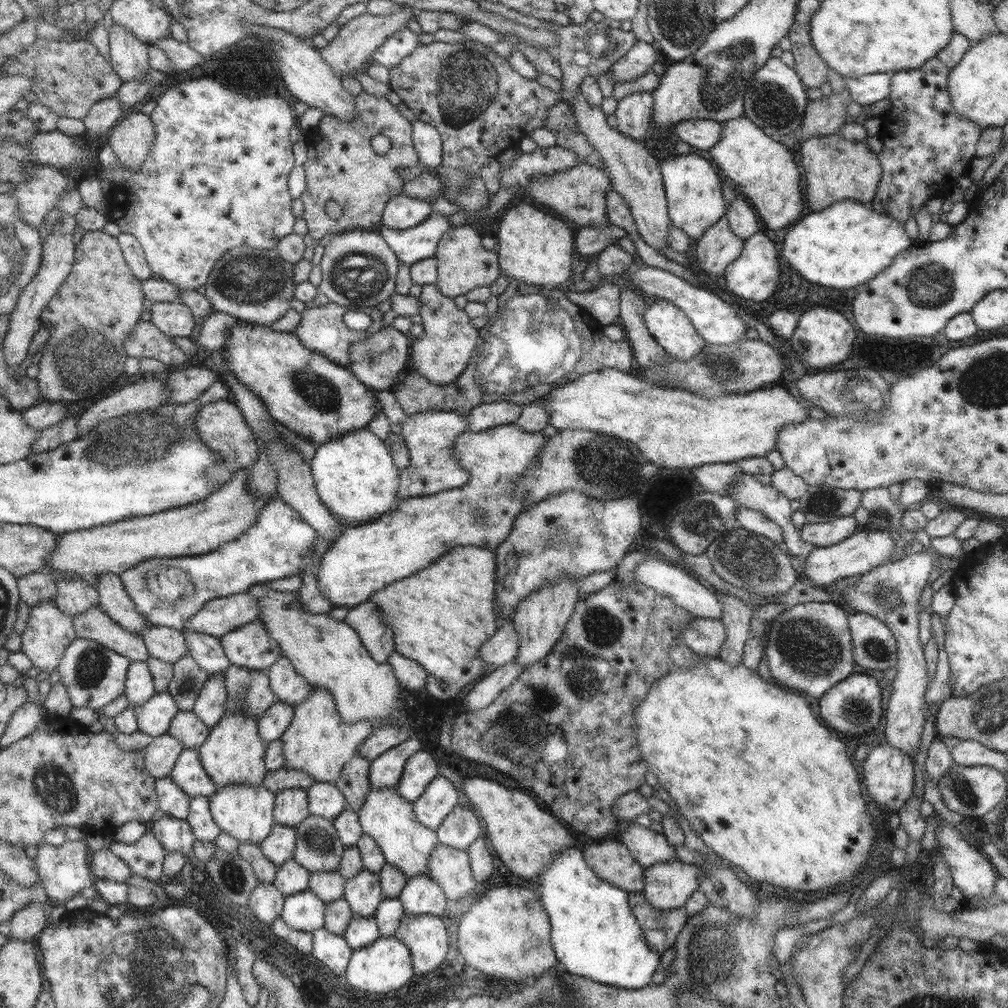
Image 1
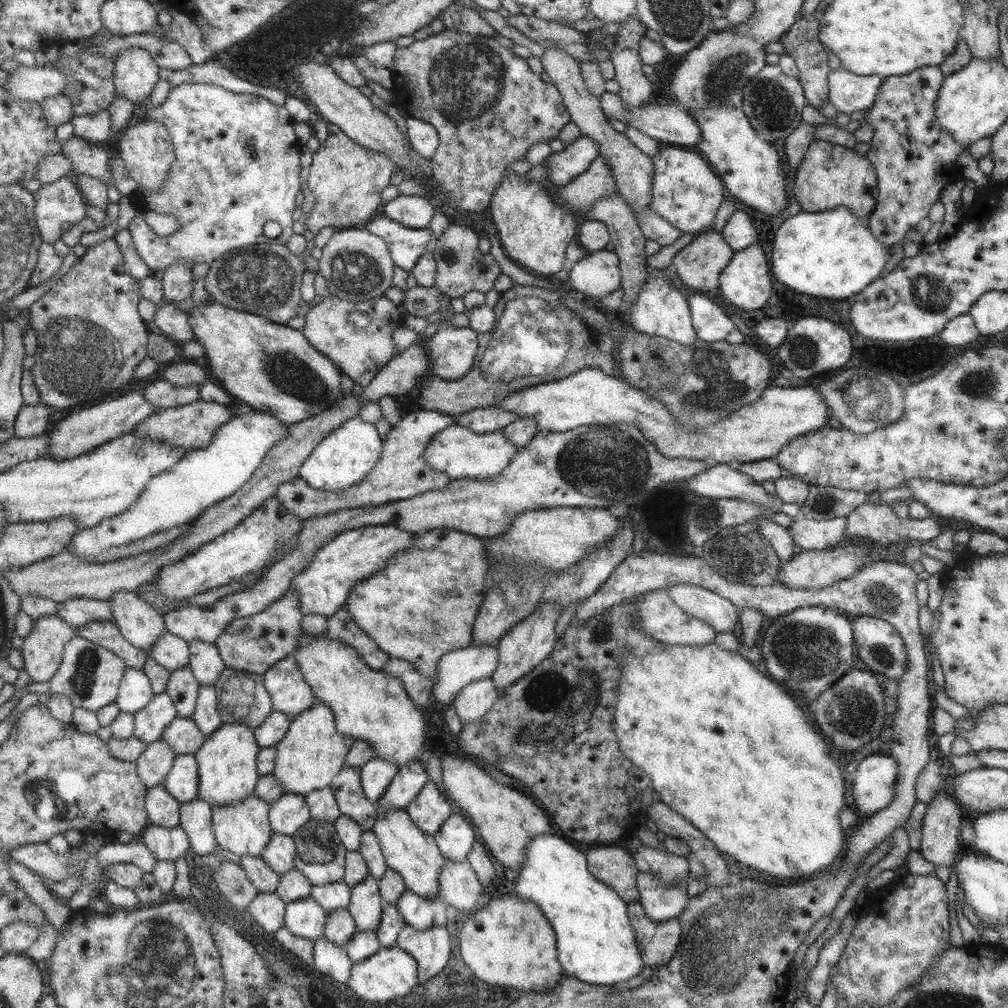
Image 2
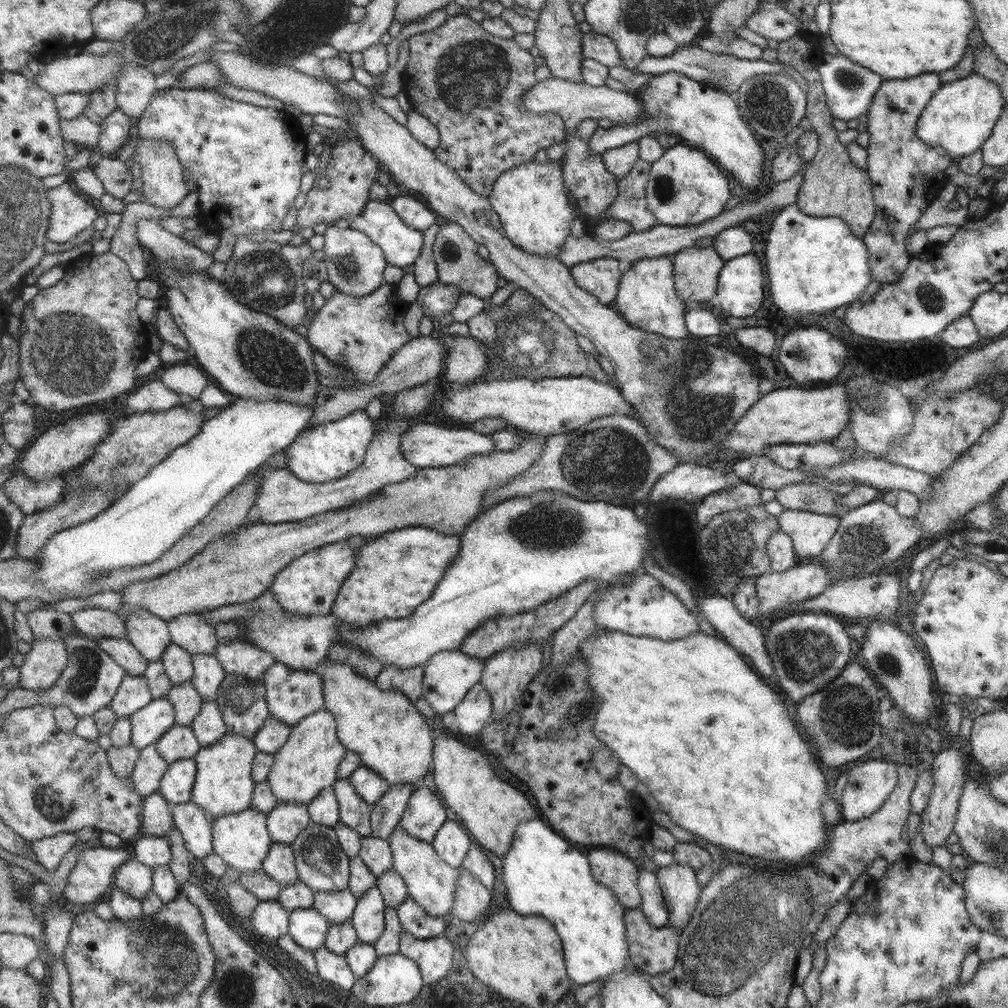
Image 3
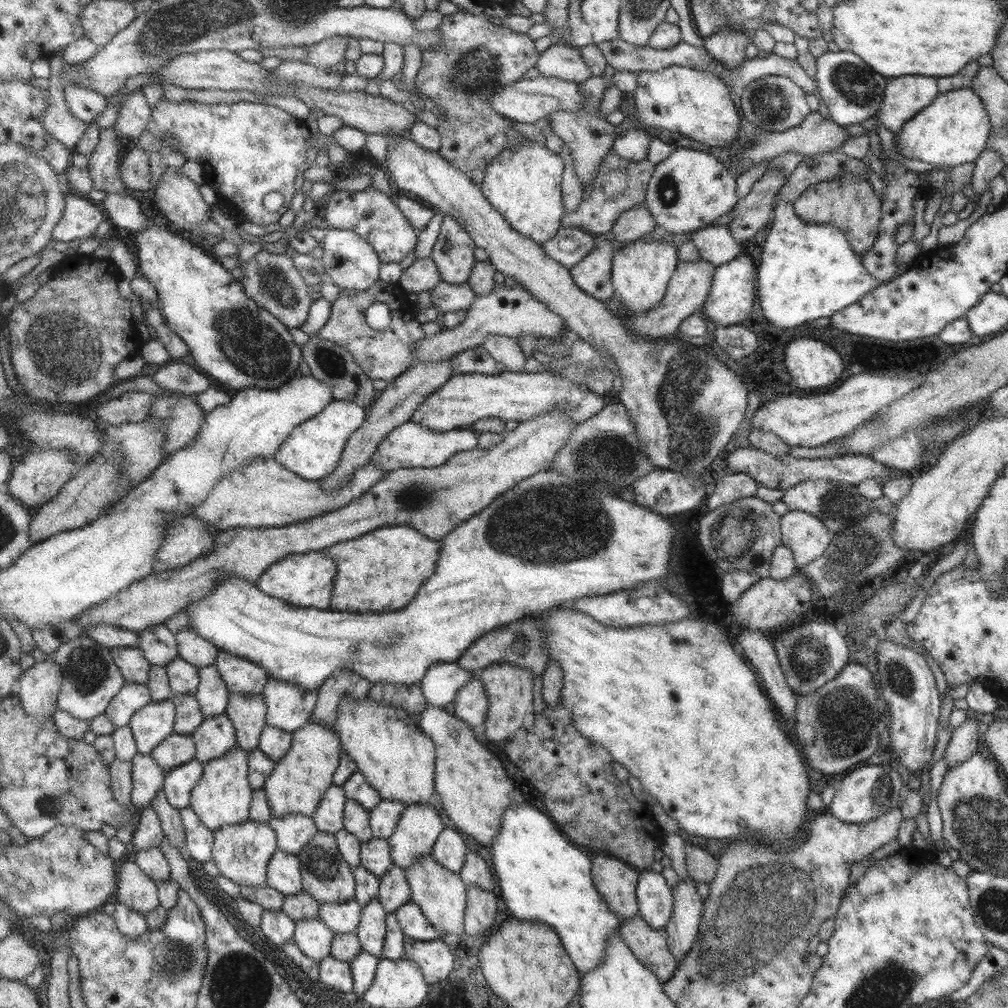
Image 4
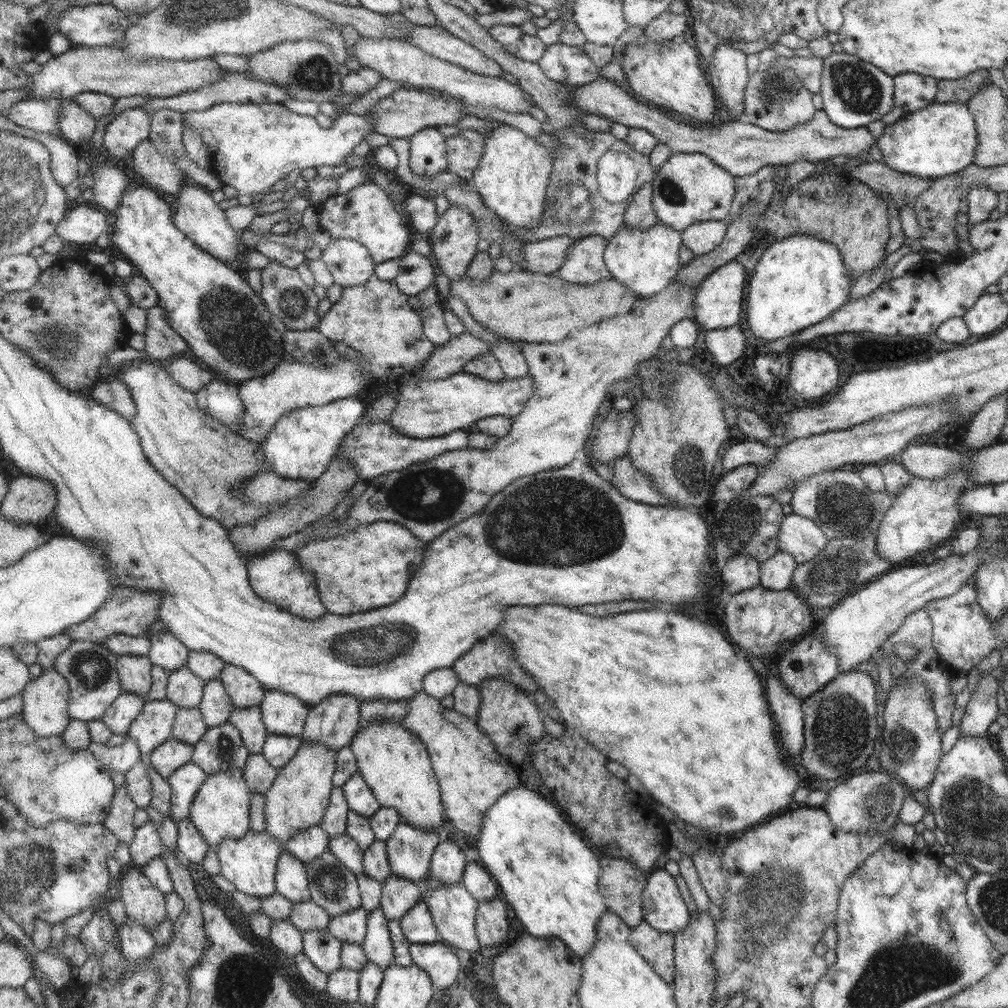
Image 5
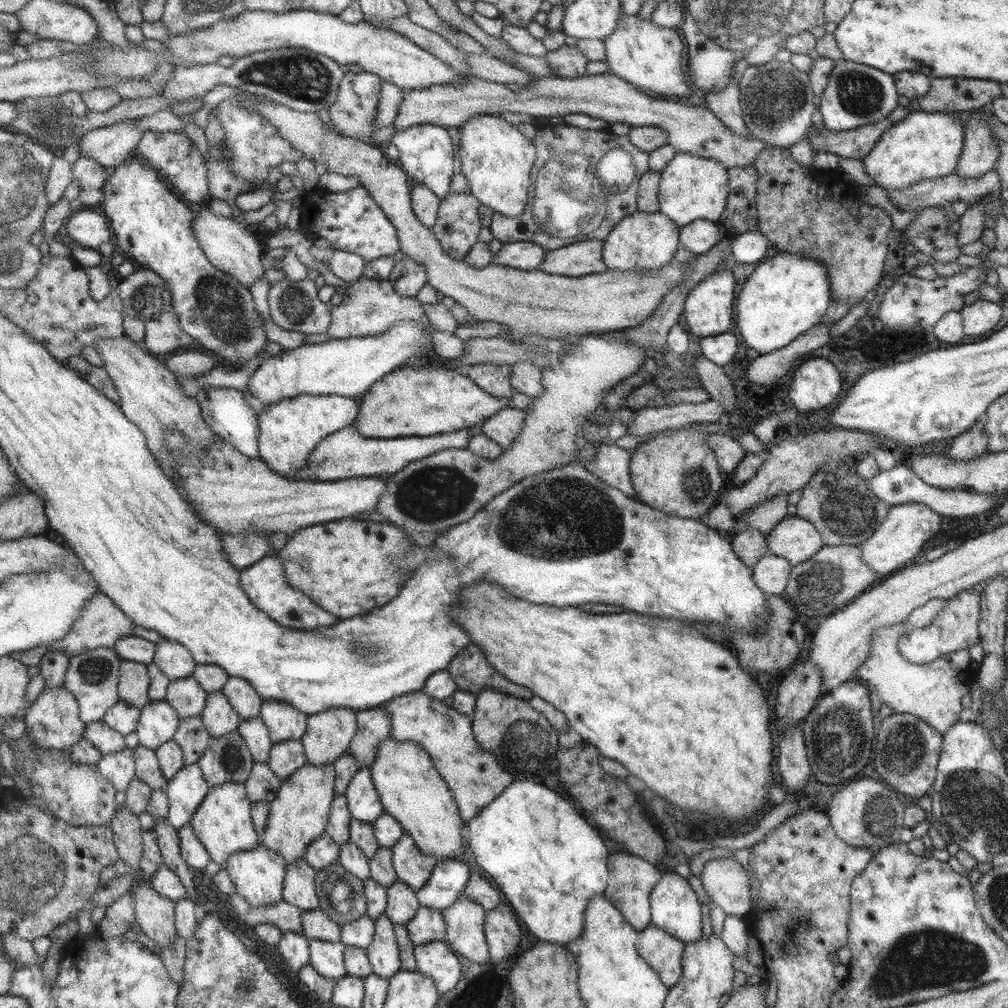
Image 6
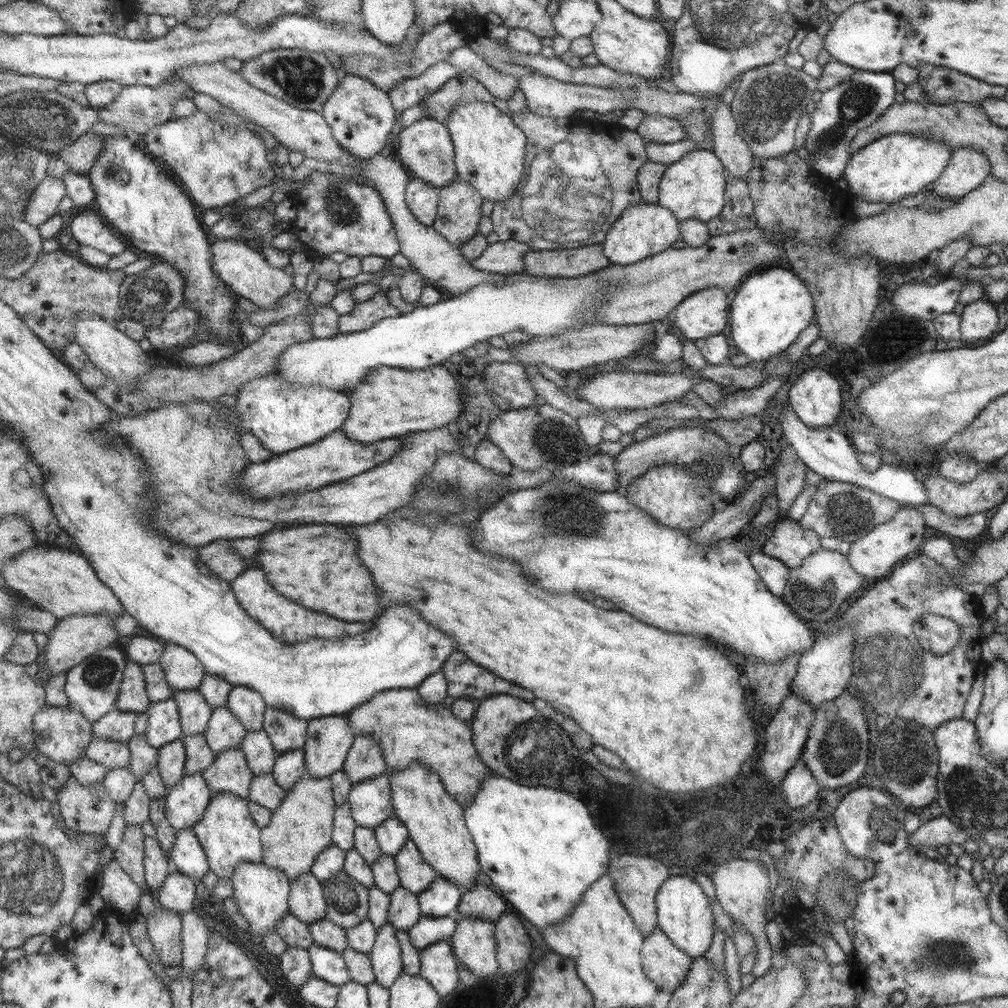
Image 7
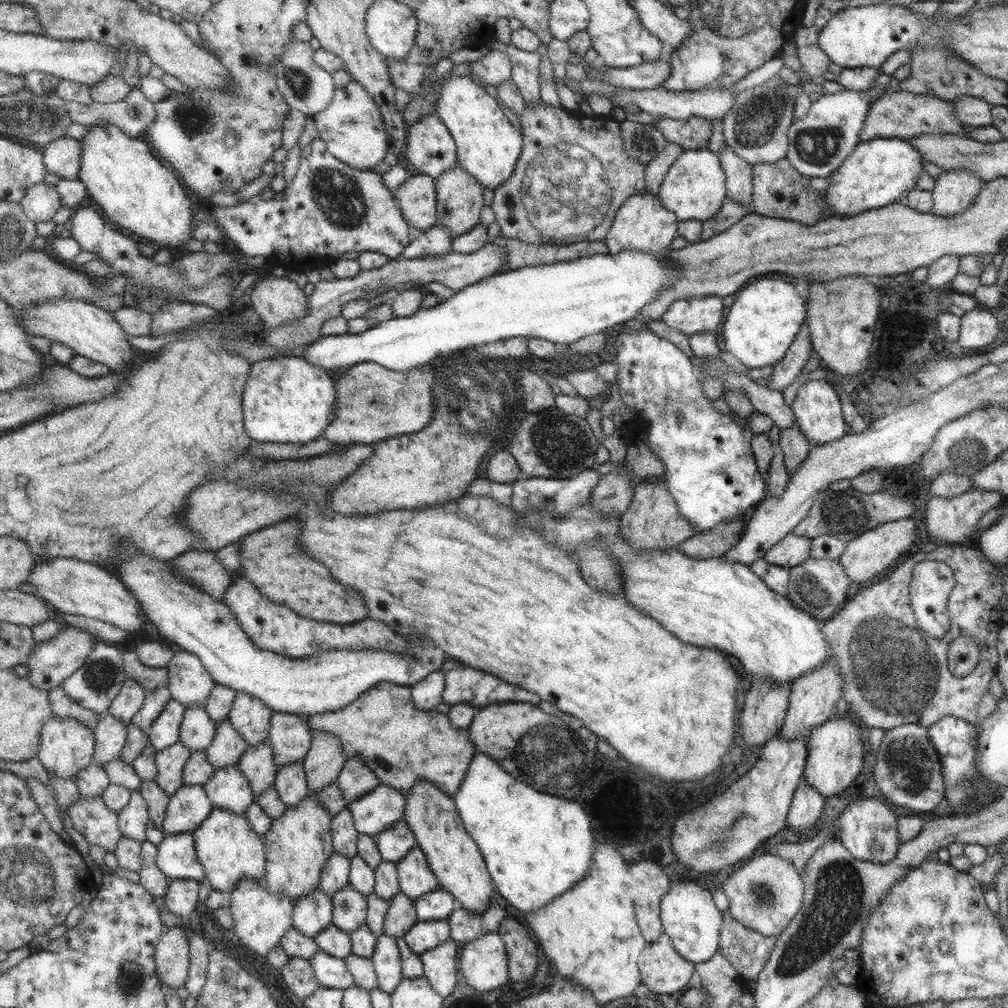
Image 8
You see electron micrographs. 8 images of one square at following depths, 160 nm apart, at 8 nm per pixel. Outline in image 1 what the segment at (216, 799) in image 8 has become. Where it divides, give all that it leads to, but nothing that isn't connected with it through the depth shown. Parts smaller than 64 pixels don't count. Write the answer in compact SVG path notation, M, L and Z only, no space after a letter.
M224 673L212 674L205 683L194 711L207 726L215 728L227 714L228 688Z

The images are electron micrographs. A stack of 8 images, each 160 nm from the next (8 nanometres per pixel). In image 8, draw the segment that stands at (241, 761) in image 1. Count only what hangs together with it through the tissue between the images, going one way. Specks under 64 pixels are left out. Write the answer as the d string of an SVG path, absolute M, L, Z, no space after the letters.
M214 808L203 824L192 835L200 864L213 890L233 892L241 879L265 880L267 874L266 842L253 827L245 814L229 809Z

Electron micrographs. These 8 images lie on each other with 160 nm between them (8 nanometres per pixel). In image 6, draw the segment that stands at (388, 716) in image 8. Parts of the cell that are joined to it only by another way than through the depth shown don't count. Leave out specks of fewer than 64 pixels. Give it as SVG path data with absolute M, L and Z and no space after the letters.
M424 690L400 696L384 703L381 708L390 714L391 737L395 742L415 742L430 753L435 767L447 781L447 789L465 824L497 799L513 782L513 776L503 770L494 756L479 747L474 734L471 734L471 720L452 707L447 707L442 701L430 697Z

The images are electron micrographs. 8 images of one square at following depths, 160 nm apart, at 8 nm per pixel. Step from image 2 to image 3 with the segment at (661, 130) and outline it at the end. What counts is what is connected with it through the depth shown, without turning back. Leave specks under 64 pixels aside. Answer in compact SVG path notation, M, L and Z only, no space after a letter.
M550 77L534 84L526 94L522 96L522 107L532 113L554 112L562 117L567 123L567 132L572 132L577 125L585 119L597 120L607 118L613 124L633 124L644 118L644 106L637 102L635 98L625 92L615 90L605 85L595 87L582 82L567 82L560 78Z

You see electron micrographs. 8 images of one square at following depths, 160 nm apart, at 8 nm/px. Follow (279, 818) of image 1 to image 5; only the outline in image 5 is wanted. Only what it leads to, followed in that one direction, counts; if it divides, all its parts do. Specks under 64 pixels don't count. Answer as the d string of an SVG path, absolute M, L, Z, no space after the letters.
M321 825L310 826L291 835L286 842L285 850L292 852L308 865L311 864L311 860L317 860L329 850L331 839Z

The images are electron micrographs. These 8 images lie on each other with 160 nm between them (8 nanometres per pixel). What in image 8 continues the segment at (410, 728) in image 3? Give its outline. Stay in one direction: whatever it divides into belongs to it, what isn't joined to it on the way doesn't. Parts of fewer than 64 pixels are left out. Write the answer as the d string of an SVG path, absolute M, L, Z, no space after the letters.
M431 781L416 782L406 798L404 818L416 834L418 844L426 853L431 871L438 877L440 886L451 894L457 906L477 914L486 914L493 902L489 899L493 892L493 881L487 873L482 853L466 831L453 800Z

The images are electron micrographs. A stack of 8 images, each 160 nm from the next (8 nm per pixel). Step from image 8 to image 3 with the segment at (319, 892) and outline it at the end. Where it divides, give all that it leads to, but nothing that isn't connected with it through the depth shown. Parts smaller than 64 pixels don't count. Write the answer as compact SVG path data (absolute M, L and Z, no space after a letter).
M274 843L264 862L264 870L278 880L281 885L295 884L299 881L298 866L294 848L290 844Z

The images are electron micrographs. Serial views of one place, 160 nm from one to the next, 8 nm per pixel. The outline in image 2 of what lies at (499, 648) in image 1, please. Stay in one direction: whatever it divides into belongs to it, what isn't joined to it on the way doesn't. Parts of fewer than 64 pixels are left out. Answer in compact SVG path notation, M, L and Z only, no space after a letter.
M497 642L481 646L468 646L448 652L439 661L438 680L434 694L437 702L452 704L463 687L470 682L490 678L498 663Z

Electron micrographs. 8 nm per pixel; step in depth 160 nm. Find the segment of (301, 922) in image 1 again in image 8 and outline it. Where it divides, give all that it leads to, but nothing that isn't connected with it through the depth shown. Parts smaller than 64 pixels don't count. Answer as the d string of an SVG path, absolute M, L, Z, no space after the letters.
M319 949L310 958L310 961L321 987L344 991L356 984L355 977L349 970L346 959L331 956L331 953Z

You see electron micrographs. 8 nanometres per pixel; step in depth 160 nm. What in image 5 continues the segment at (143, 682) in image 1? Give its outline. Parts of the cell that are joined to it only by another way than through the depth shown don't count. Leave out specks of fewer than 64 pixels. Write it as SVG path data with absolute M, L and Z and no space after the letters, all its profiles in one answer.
M124 692L107 709L102 718L103 722L109 726L109 729L115 735L127 736L133 720L143 712L144 706L148 701L149 698Z

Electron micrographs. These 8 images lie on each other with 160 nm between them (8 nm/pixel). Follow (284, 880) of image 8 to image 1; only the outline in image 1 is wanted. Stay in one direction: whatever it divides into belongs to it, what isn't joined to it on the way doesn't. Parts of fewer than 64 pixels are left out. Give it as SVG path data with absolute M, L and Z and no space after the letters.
M314 687L313 692L295 707L293 723L281 739L287 762L285 769L311 773L317 783L335 783L365 740L373 735L376 726L371 723L345 724L334 694L328 688Z

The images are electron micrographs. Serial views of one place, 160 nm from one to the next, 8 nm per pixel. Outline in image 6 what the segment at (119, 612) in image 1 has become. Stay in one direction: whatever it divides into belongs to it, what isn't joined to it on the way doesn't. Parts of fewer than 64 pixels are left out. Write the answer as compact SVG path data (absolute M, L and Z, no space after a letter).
M163 637L161 642L156 643L154 663L174 681L190 677L198 662L186 646Z

